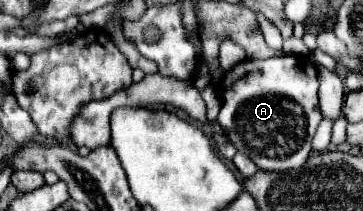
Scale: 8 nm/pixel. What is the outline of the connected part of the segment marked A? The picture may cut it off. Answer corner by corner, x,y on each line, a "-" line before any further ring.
286,54
268,60
244,60
236,64
222,78
222,102
224,104
218,114
222,132
240,152
248,154
260,170
292,170
304,166
312,150
316,128
322,122
318,104
318,70
308,56

